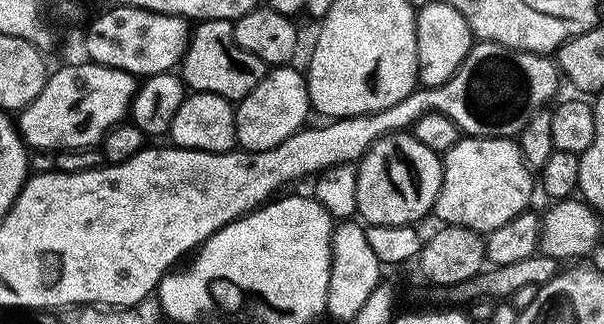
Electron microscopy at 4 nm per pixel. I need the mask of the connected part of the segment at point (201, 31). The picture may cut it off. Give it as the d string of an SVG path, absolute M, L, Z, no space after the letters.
M204 21L194 26L181 66L183 84L192 94L208 93L238 103L267 77L269 66L241 47L235 34L235 24L234 21Z

